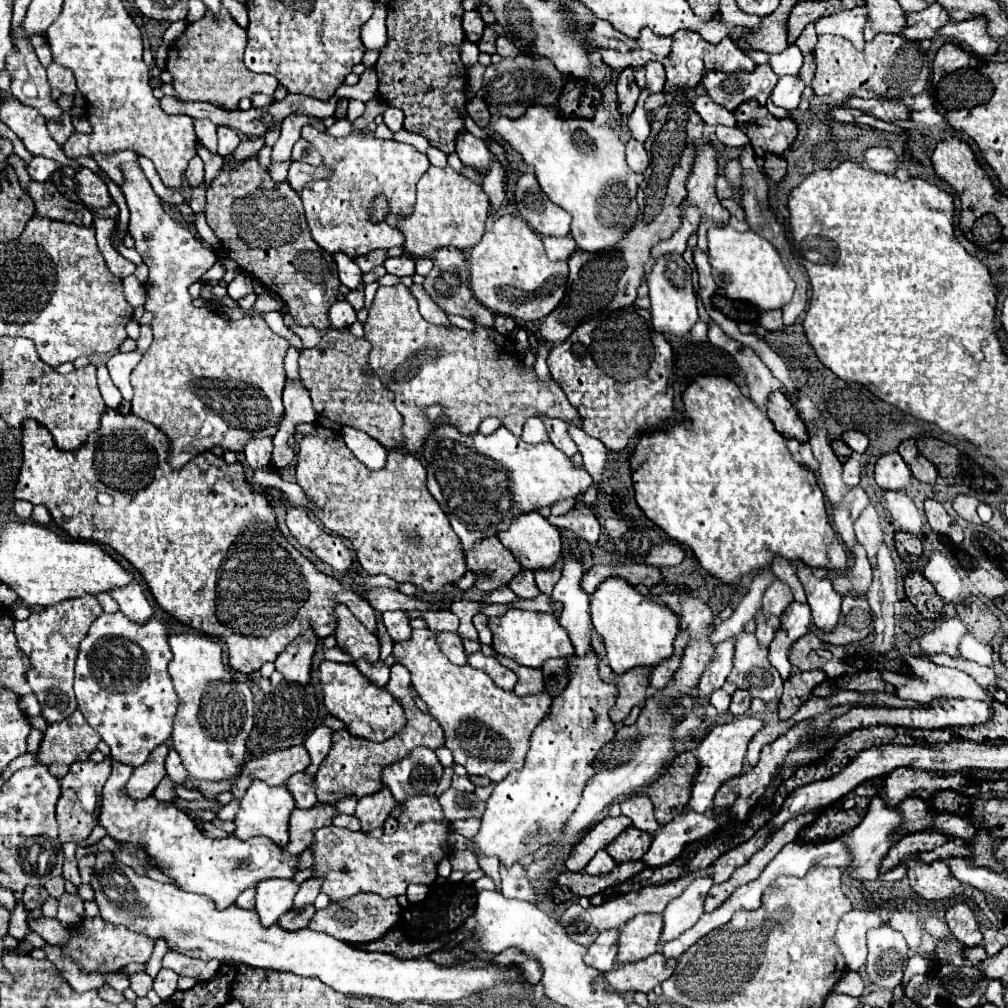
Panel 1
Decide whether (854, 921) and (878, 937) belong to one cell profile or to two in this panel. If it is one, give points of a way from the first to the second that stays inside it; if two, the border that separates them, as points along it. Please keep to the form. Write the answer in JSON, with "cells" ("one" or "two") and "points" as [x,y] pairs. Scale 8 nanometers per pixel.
{"cells":"two","points":[[864,970],[864,967],[866,966],[866,959],[868,956],[868,948],[866,945],[867,932],[870,929],[880,926]]}

